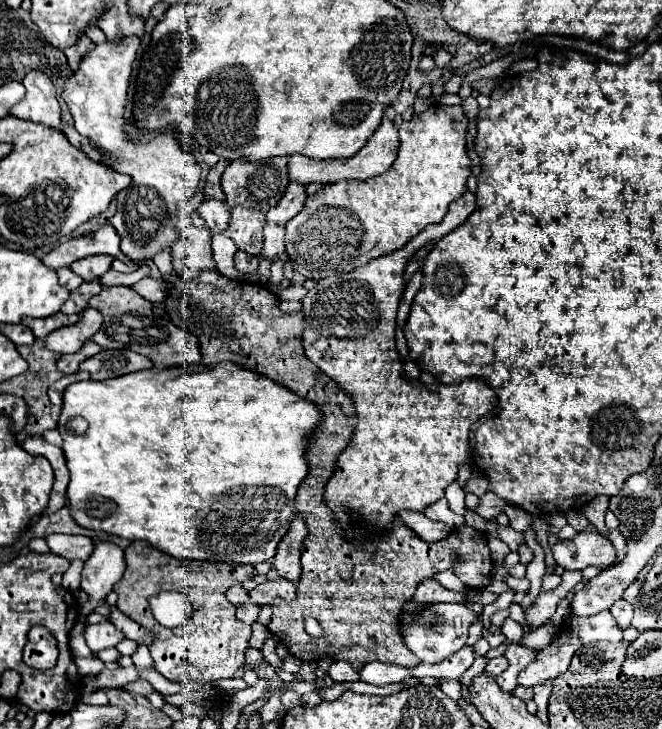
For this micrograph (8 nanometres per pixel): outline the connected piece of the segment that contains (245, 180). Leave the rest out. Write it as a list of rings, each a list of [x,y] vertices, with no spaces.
[[[272,157],[266,161],[250,163],[250,161],[234,161],[226,167],[222,175],[222,191],[226,195],[226,205],[232,209],[236,205],[246,209],[268,211],[272,205],[282,199],[288,185],[288,157]]]

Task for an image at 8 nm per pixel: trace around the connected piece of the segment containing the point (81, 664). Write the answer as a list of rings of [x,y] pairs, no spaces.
[[[82,657],[82,659],[76,659],[76,665],[78,665],[80,675],[100,673],[104,669],[104,663],[98,657]]]

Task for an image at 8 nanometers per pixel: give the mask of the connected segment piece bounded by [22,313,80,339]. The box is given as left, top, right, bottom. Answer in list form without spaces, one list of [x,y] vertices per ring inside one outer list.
[[[56,313],[52,317],[46,317],[46,319],[30,319],[30,317],[24,317],[22,323],[26,327],[32,329],[32,333],[38,337],[38,339],[44,339],[48,333],[60,329],[60,327],[66,327],[66,325],[74,325],[78,323],[80,317],[78,315],[64,315],[64,313]]]

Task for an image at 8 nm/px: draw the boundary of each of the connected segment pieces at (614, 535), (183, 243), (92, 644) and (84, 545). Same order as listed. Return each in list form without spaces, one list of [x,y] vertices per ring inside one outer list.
[[[610,531],[610,541],[617,552],[617,558],[613,564],[621,562],[626,554],[626,539],[620,531]]]
[[[188,227],[172,245],[174,267],[182,277],[198,277],[202,269],[216,267],[210,251],[210,231]]]
[[[102,621],[86,627],[86,643],[94,653],[106,647],[116,647],[122,639],[124,639],[124,633],[116,629],[110,621]]]
[[[52,533],[46,537],[46,541],[48,541],[48,547],[54,555],[64,557],[68,561],[74,561],[74,559],[86,561],[94,551],[94,543],[82,535],[56,535],[56,533]]]

